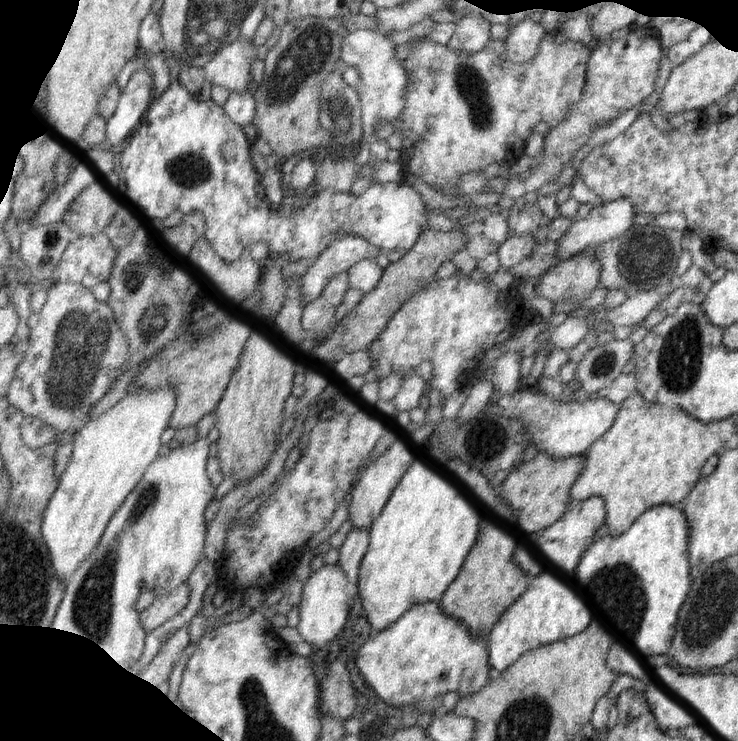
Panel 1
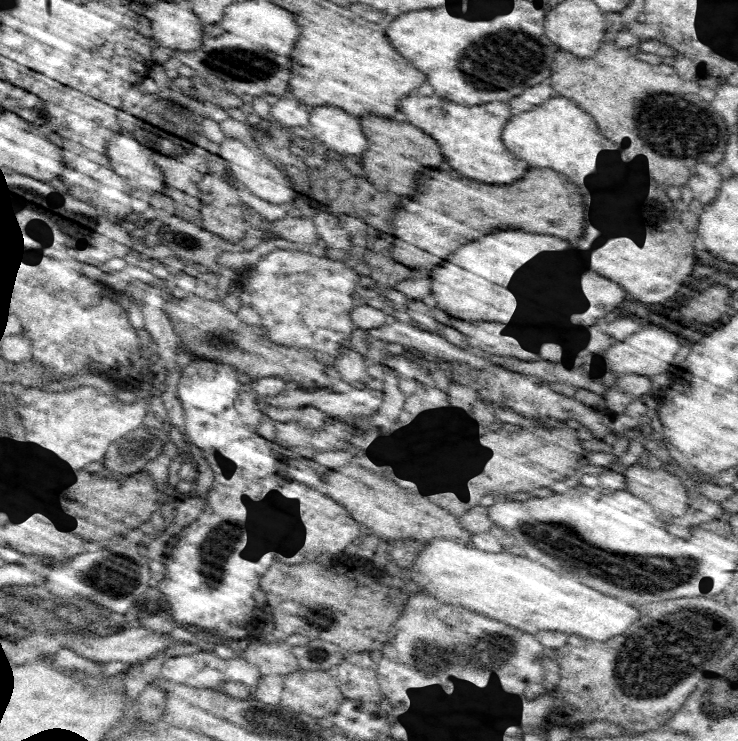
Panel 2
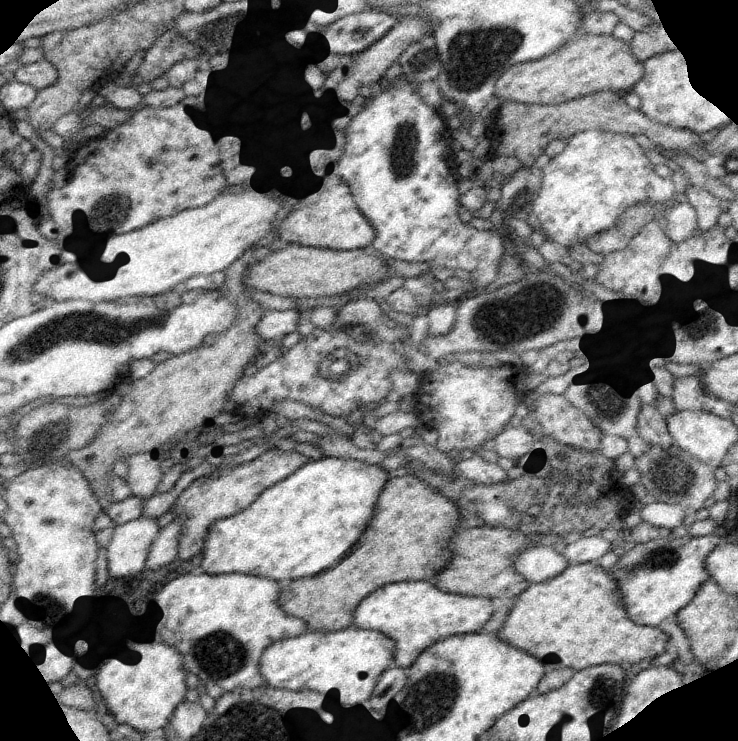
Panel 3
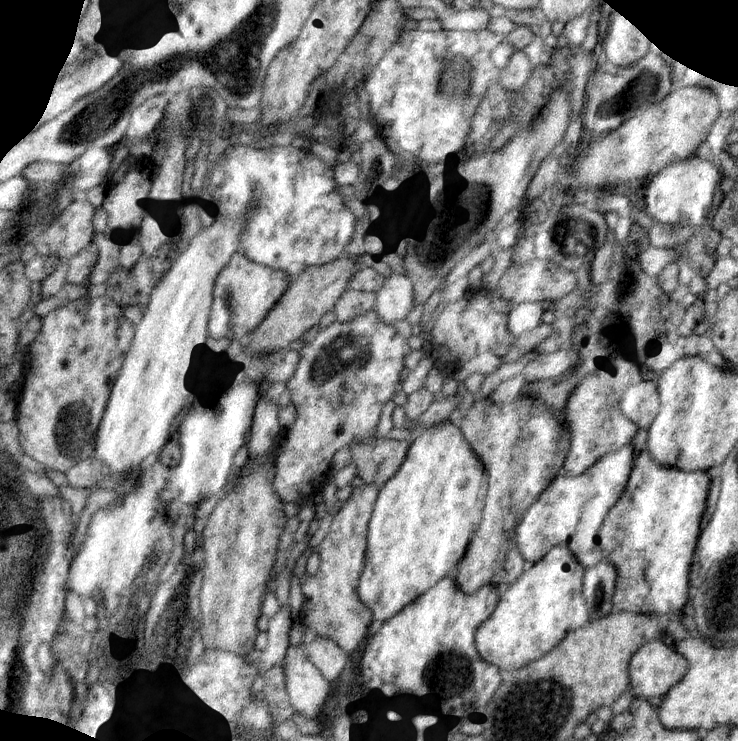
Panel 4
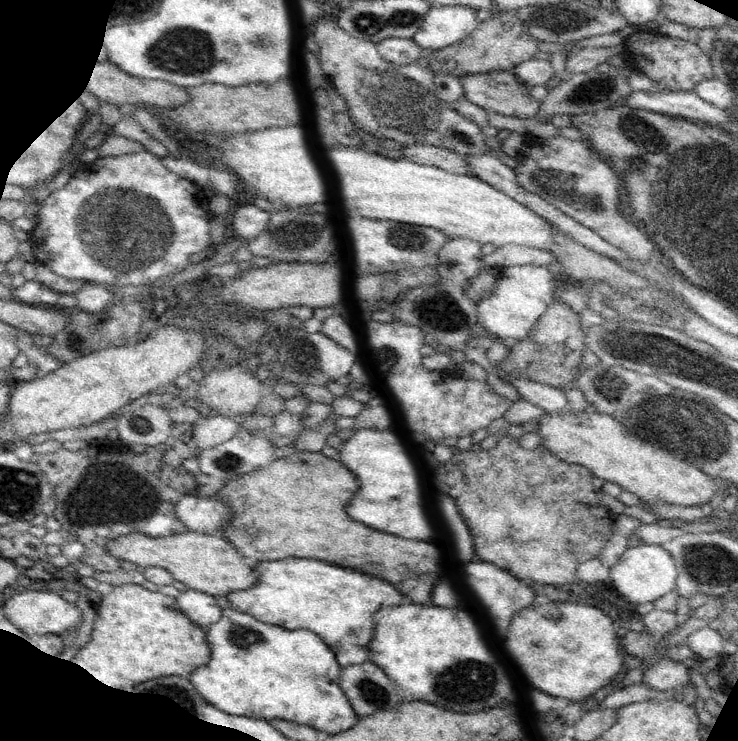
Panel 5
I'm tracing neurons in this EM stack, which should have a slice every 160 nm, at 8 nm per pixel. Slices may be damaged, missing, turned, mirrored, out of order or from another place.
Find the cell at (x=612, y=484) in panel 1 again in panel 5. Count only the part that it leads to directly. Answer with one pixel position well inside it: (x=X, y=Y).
(x=140, y=633)

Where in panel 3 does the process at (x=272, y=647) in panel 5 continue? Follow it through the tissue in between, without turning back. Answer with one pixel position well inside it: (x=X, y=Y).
(x=457, y=688)

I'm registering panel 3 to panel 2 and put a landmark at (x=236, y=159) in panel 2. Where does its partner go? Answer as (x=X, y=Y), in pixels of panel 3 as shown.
(x=593, y=480)

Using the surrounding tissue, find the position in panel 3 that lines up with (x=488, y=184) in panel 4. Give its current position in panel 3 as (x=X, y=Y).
(x=581, y=306)

